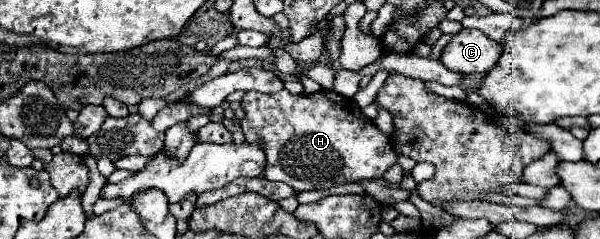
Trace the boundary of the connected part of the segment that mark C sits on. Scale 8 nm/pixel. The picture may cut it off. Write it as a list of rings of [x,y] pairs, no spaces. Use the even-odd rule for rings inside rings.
[[[462,29],[444,47],[440,61],[454,73],[488,73],[502,55],[502,45],[488,39],[482,31]]]

